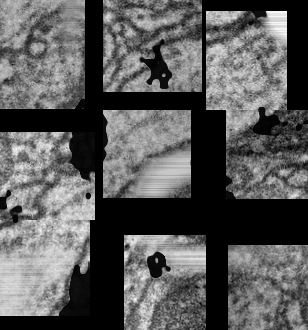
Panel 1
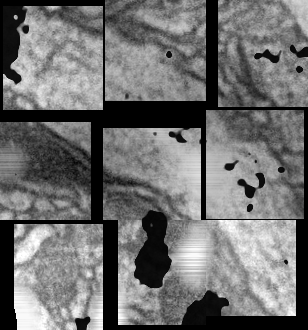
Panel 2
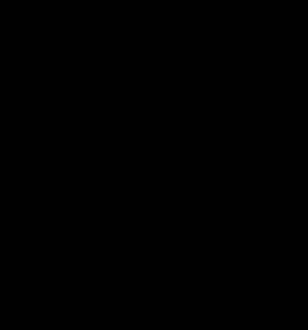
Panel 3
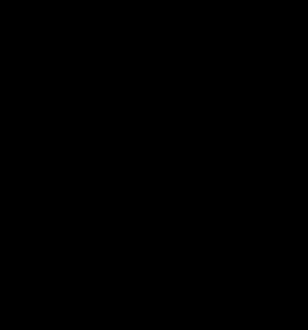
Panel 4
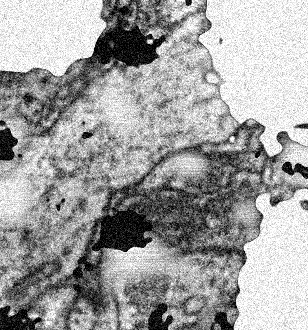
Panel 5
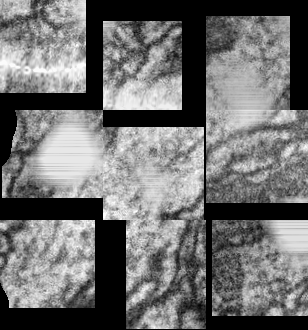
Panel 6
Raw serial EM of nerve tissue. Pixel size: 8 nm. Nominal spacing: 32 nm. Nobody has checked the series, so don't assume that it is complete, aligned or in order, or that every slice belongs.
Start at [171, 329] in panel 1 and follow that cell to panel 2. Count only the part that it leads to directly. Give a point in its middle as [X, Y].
[179, 306]

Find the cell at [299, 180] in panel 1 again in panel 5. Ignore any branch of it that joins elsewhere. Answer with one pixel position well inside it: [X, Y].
[275, 172]

